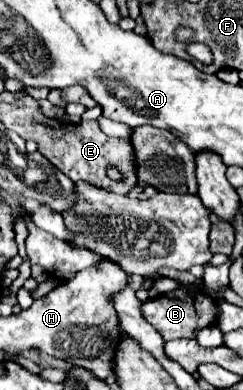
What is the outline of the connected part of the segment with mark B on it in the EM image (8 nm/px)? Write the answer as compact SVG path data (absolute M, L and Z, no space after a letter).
M178 288L168 294L160 294L144 304L144 318L164 336L164 340L192 338L196 328L206 328L216 320L214 300L202 292L202 288Z

